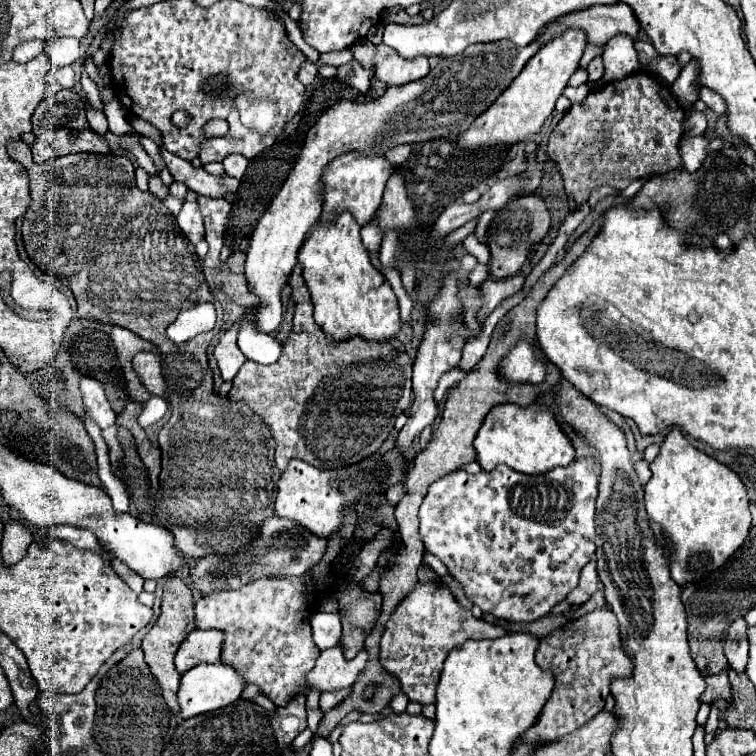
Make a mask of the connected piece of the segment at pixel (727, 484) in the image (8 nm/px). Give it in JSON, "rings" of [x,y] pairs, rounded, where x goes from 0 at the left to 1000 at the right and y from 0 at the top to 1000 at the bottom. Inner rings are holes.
{"rings":[[[888,569],[882,574],[872,603],[864,608],[858,619],[864,630],[853,643],[856,683],[858,683],[858,696],[864,696],[866,701],[864,706],[869,717],[880,725],[888,751],[888,765],[898,775],[925,770],[935,762],[938,754],[948,754],[951,749],[956,749],[959,741],[985,717],[991,706],[993,680],[991,680],[991,661],[988,661],[985,643],[967,619],[925,598],[898,569]]]}

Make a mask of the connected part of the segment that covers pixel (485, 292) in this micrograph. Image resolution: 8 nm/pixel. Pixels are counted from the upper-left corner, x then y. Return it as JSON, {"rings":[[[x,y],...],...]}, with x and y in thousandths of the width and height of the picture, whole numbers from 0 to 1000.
{"rings":[[[684,362],[676,368],[647,368],[636,376],[636,413],[631,415],[636,423],[642,423],[657,405],[663,397],[668,397],[671,392],[679,392],[681,386],[689,384],[694,365]]]}

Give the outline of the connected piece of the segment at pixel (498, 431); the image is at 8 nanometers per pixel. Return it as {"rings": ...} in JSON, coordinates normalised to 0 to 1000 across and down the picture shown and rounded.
{"rings":[[[663,534],[652,540],[626,585],[631,611],[642,624],[649,624],[657,614],[668,614],[689,627],[721,627],[734,616],[753,616],[761,608],[761,593],[753,577],[745,571],[731,542],[721,534],[684,537]]]}

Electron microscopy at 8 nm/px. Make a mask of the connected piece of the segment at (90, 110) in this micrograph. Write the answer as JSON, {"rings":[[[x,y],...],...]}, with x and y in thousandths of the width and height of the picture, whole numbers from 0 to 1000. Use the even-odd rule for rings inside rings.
{"rings":[[[114,124],[110,126],[108,134],[112,139],[115,156],[118,156],[118,164],[120,164],[123,169],[126,169],[126,175],[128,175],[128,177],[134,177],[134,180],[139,180],[139,177],[144,175],[144,164],[142,164],[142,156],[139,156],[139,151],[134,151],[134,148],[128,148],[128,146],[126,146],[126,143],[120,140]]]}

